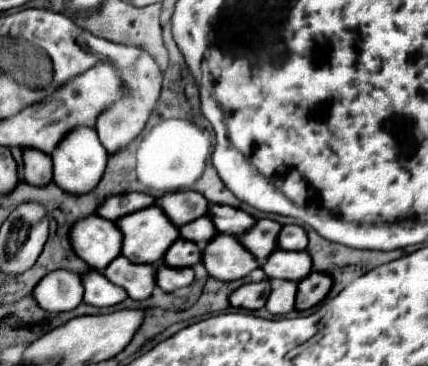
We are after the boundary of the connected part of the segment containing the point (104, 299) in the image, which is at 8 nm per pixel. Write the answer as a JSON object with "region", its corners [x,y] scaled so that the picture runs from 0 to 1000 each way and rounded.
{"region":[[[210,738],[210,749],[192,754],[192,776],[196,776],[196,825],[215,831],[215,836],[271,836],[280,825],[290,825],[299,814],[294,792],[285,792],[280,781],[266,781],[243,749]]]}

